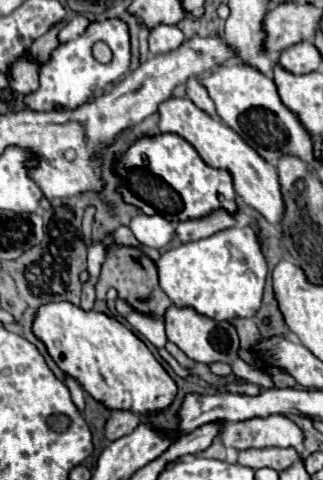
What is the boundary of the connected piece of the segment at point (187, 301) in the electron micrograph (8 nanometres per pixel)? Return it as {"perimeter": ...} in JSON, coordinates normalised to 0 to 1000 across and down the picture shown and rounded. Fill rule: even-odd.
{"perimeter":[[[774,471],[706,475],[638,500],[557,508],[508,525],[483,558],[495,600],[551,642],[601,642],[625,658],[706,671],[731,663],[786,663],[805,646],[830,558]]]}

